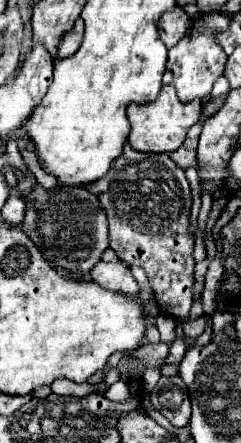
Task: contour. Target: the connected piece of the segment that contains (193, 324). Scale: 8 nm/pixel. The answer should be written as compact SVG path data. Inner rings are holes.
M198 317L198 319L188 319L188 321L184 321L184 323L182 323L184 335L186 335L186 337L192 337L192 339L196 339L198 335L202 335L204 327L206 327L206 319L204 319L204 317Z

